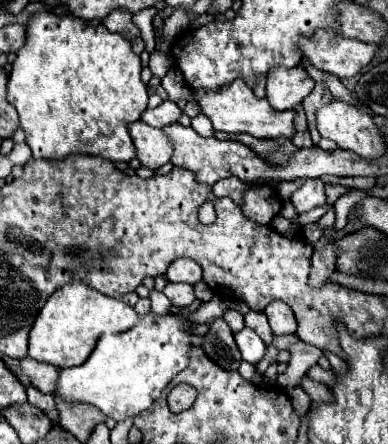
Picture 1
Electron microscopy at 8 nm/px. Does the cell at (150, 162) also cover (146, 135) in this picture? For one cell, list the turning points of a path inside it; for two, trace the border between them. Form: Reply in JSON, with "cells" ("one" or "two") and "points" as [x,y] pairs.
{"cells":"one","points":[[151,161],[150,143]]}

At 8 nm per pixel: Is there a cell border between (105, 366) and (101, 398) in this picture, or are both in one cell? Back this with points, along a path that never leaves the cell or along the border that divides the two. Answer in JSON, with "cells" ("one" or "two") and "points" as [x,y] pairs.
{"cells":"one","points":[[101,382]]}

